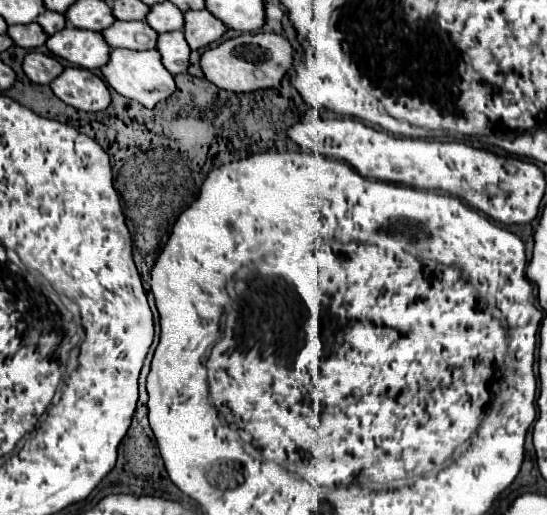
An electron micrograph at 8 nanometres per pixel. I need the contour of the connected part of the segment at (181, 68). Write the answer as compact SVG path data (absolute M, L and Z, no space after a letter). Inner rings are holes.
M181 30L161 34L157 38L157 50L161 54L163 66L175 76L181 72L187 72L189 66L189 44L185 40L185 34Z

